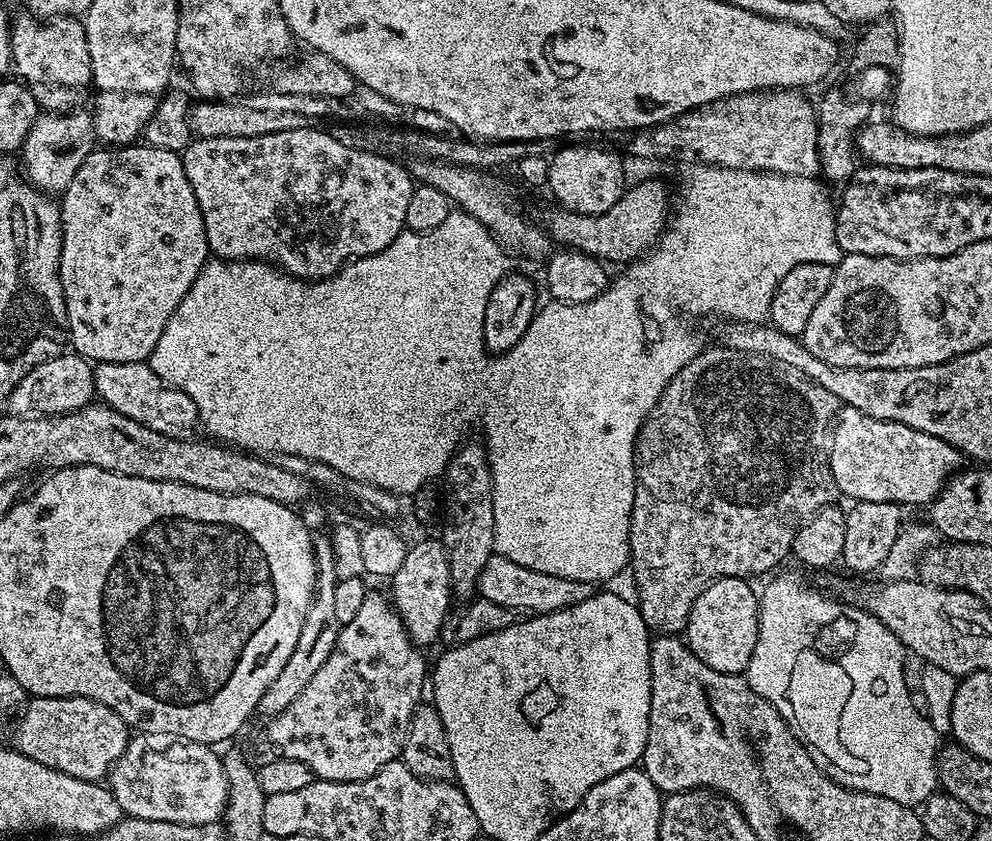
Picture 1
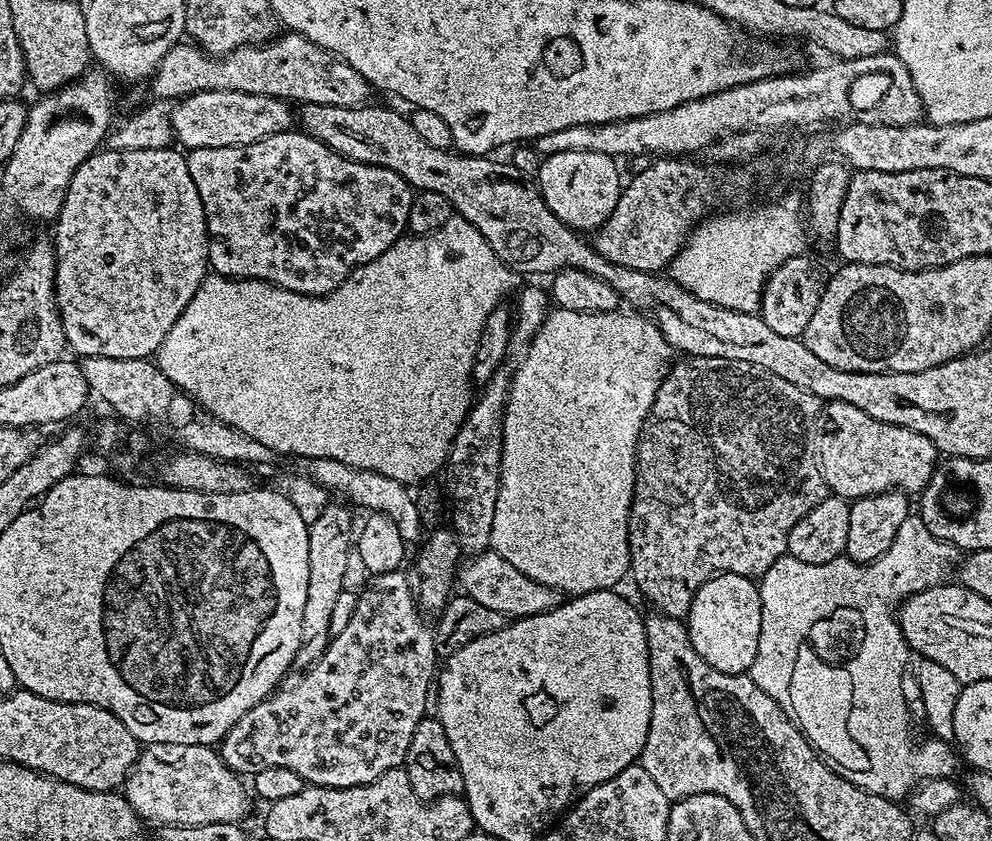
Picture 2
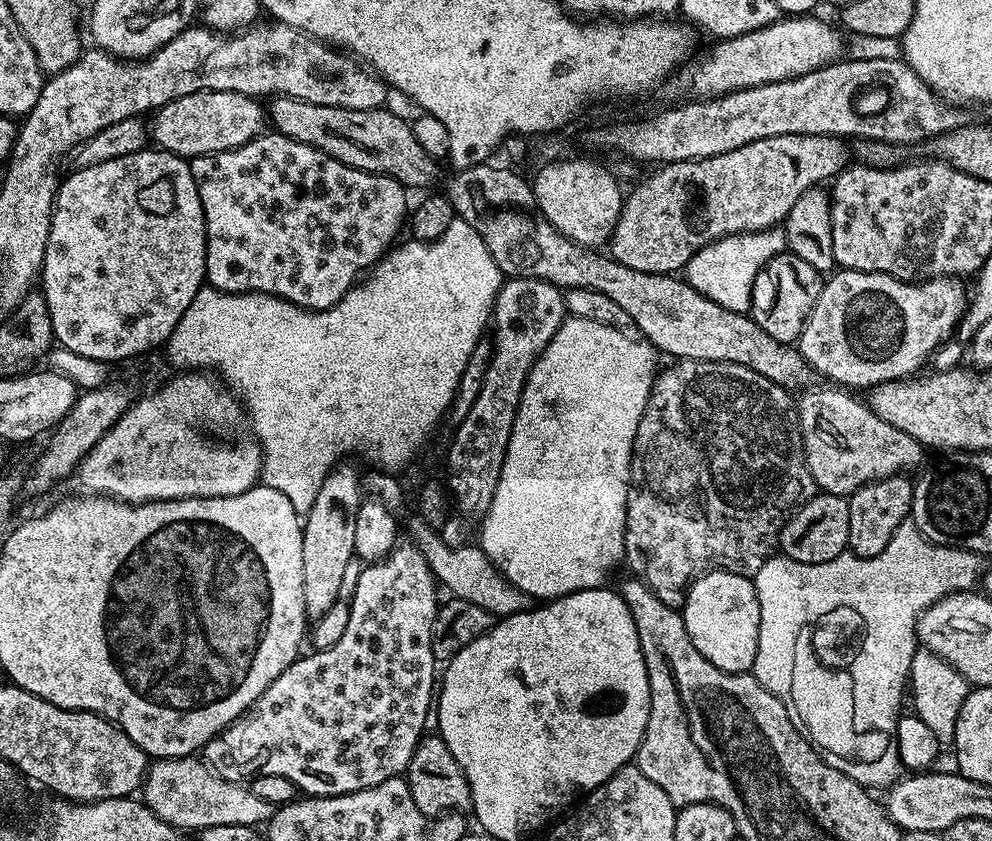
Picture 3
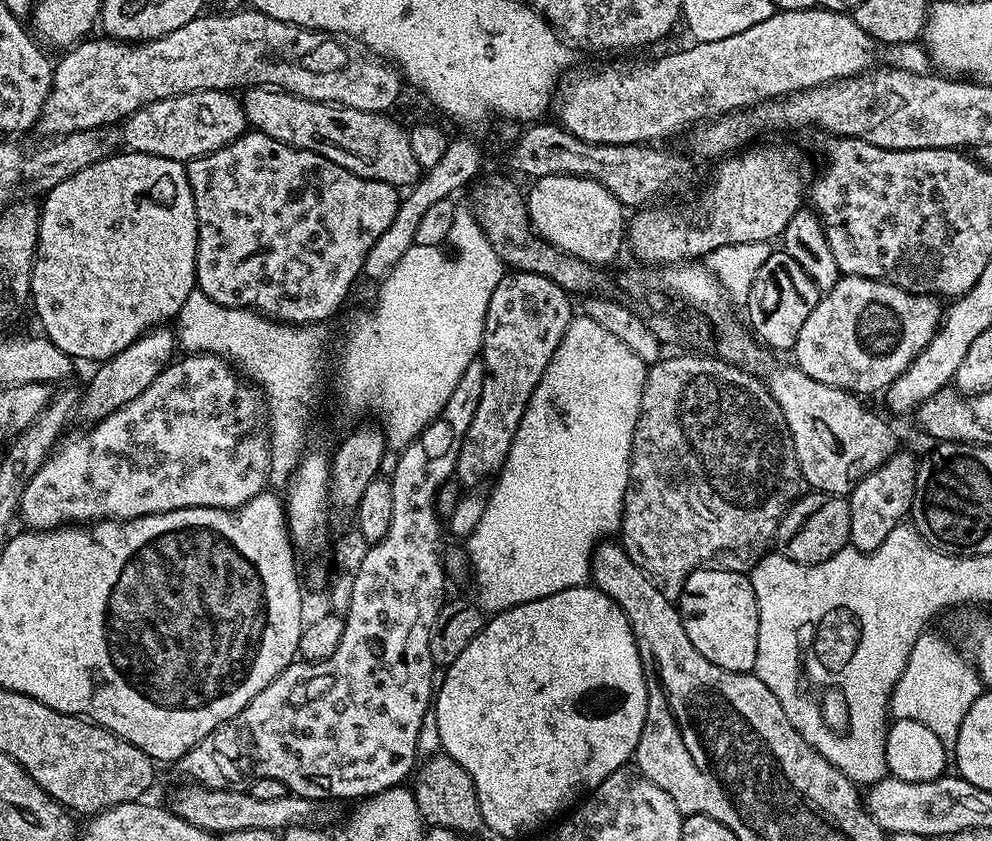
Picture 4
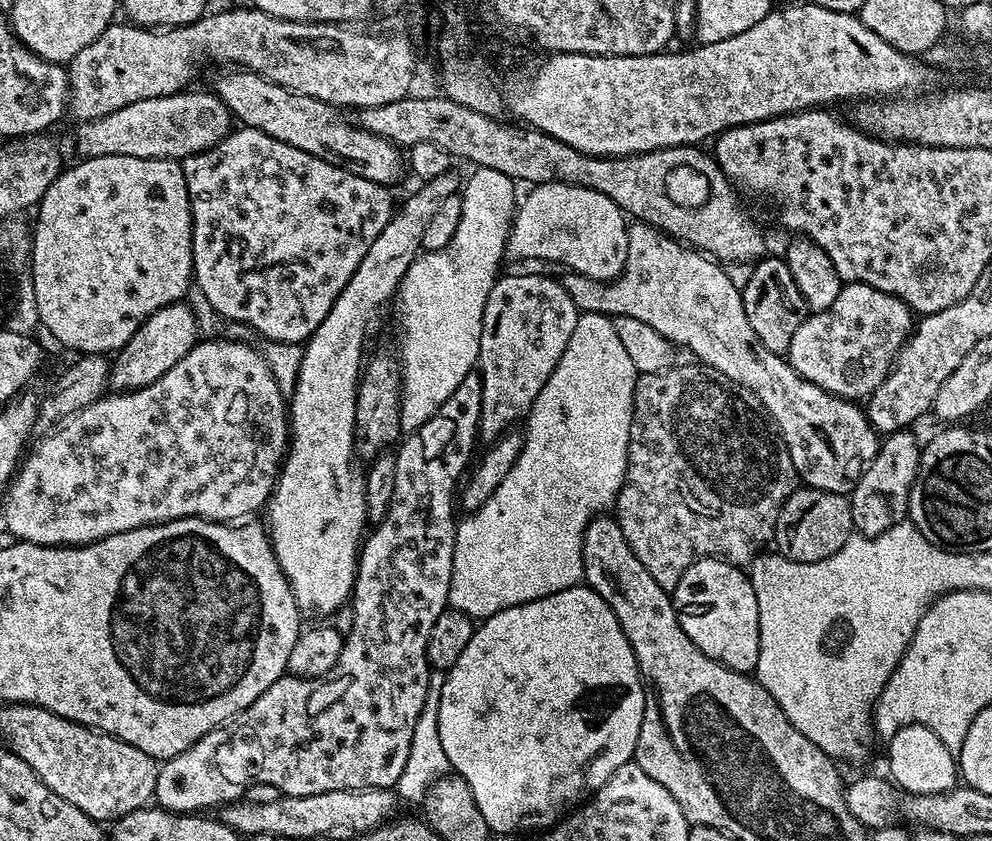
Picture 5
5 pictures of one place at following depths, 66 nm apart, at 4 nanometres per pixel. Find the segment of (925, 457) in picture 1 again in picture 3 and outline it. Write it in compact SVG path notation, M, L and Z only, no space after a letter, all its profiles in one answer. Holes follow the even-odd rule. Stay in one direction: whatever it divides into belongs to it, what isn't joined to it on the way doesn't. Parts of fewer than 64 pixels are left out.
M836 386L824 387L828 388L820 388L817 392L805 391L801 395L805 396L801 400L799 397L798 400L800 437L804 440L804 461L807 462L810 474L821 493L849 497L872 480L881 480L908 470L904 468L919 469L925 463L924 445L910 438L910 434L902 434L902 430L890 426L890 422L882 422L882 418L878 418L878 414L874 414L863 399L855 400L852 397L855 395L851 391L841 390Z

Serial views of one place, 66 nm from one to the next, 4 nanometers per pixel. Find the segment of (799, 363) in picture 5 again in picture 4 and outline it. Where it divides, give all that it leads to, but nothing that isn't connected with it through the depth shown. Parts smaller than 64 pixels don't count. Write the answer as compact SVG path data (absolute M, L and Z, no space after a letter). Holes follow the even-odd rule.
M841 275L839 282L821 295L814 310L810 310L810 318L806 318L802 330L798 330L798 342L794 349L795 367L818 382L835 388L845 388L853 394L883 393L934 338L942 319L940 304L941 301L935 296L919 296L886 280Z

